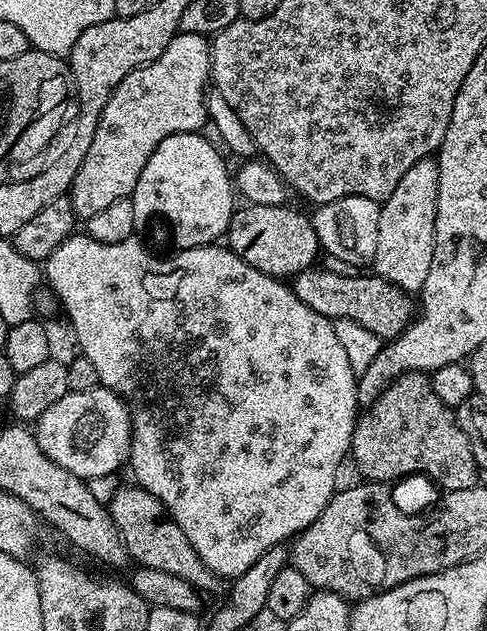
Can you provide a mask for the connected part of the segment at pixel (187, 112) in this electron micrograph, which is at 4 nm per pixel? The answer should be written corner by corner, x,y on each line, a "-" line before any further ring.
179,31
158,58
135,68
118,82
98,118
94,142
90,142
78,174
74,174
70,199
77,218
85,222
118,198
131,197
150,154
166,138
203,129
208,118
204,97
212,67
209,47
209,41
197,32

